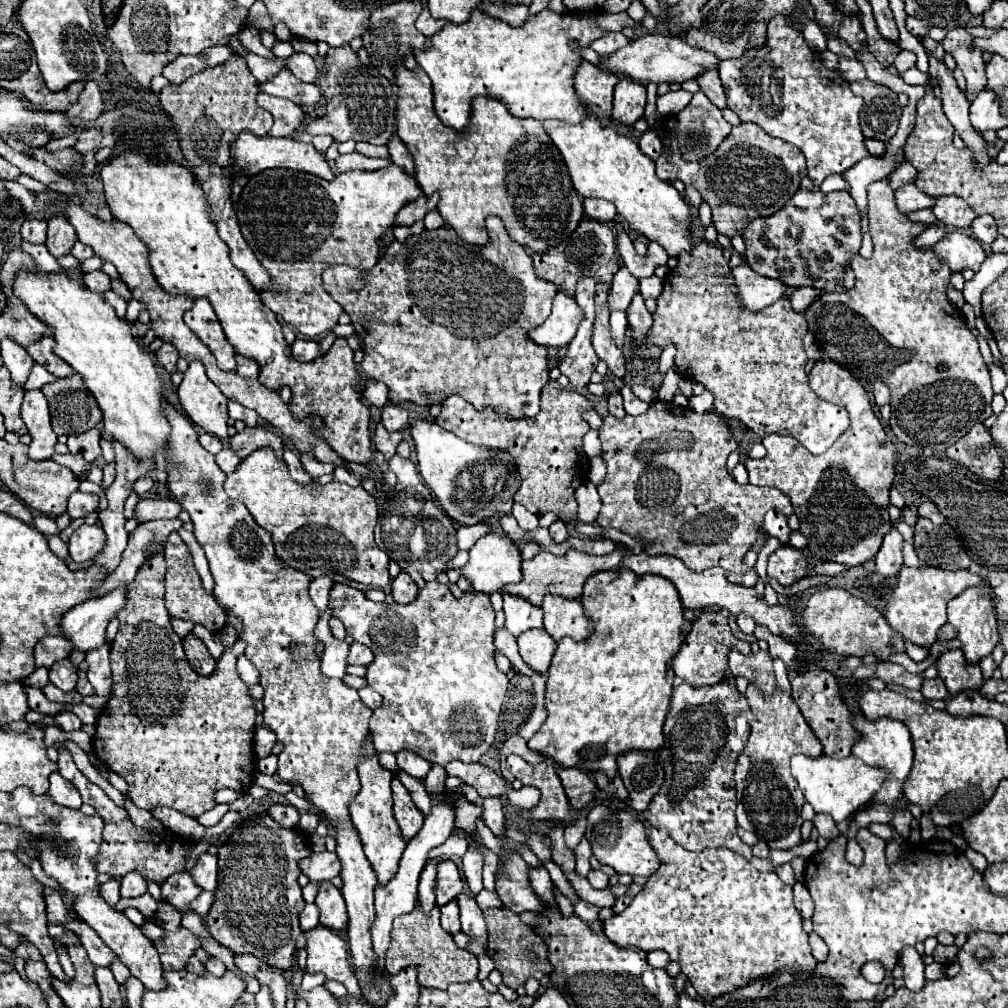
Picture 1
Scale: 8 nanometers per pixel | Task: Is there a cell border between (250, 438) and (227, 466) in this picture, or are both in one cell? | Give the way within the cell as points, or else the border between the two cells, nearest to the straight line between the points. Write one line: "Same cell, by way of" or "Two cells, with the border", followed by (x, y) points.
Two cells, with the border (226, 443), (228, 443), (231, 446), (231, 449), (235, 450), (235, 453), (237, 453), (240, 459)

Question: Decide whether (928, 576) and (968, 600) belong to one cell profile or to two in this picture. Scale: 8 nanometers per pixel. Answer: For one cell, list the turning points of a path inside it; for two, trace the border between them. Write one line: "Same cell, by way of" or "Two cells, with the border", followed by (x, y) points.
Two cells, with the border (948, 622), (946, 614), (947, 603), (967, 589), (980, 587), (982, 592), (984, 592), (984, 596), (995, 605)

